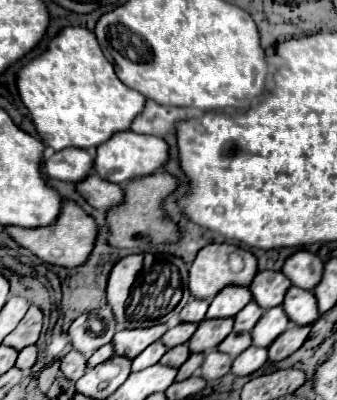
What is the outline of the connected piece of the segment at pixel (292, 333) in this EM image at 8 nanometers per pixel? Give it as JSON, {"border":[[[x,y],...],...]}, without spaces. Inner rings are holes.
{"border":[[[288,326],[288,330],[282,332],[268,346],[268,362],[280,362],[280,360],[288,358],[292,352],[296,352],[308,338],[310,328],[312,326]]]}

